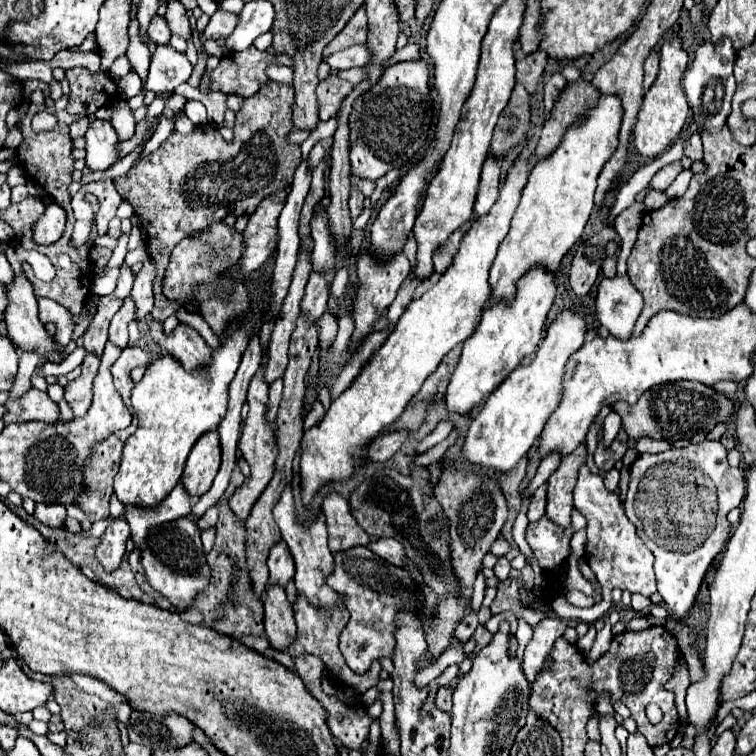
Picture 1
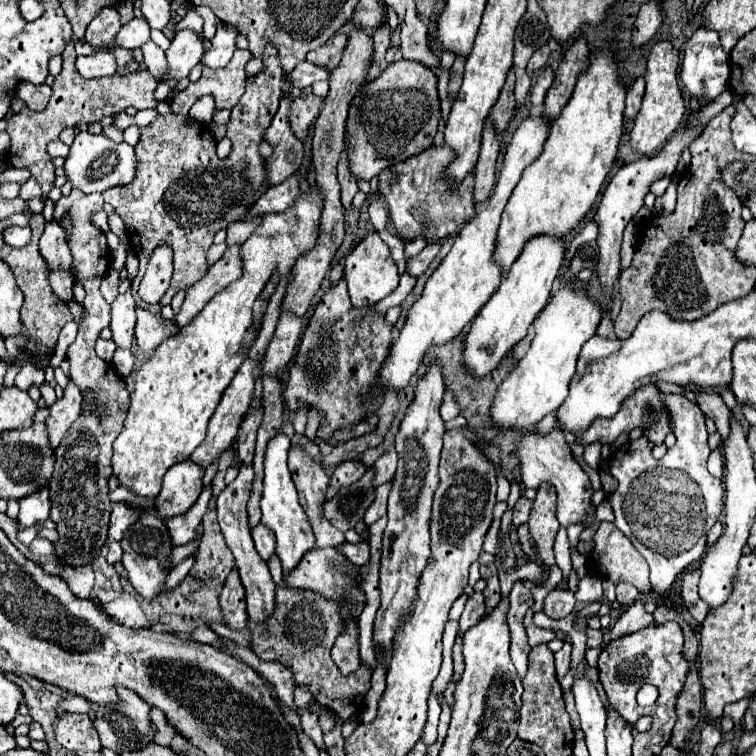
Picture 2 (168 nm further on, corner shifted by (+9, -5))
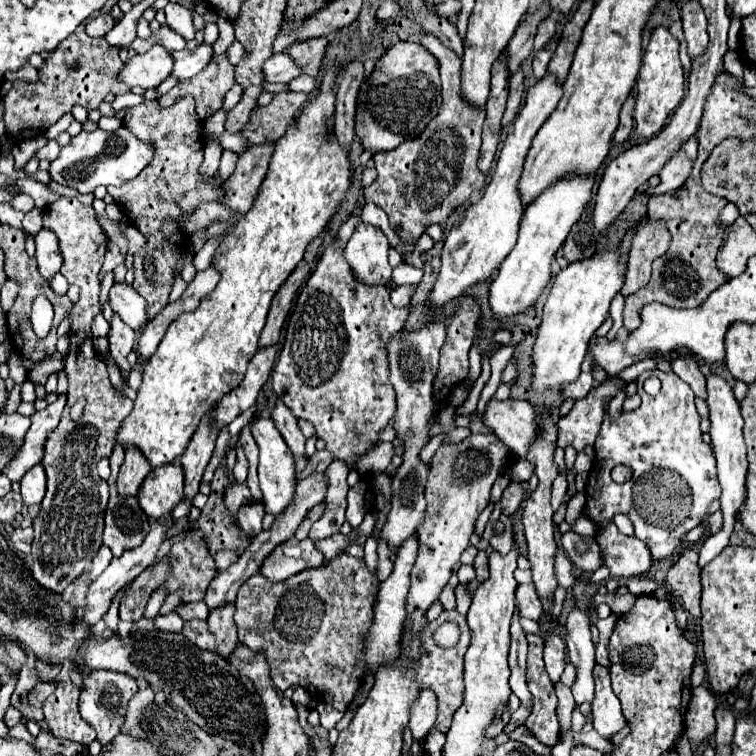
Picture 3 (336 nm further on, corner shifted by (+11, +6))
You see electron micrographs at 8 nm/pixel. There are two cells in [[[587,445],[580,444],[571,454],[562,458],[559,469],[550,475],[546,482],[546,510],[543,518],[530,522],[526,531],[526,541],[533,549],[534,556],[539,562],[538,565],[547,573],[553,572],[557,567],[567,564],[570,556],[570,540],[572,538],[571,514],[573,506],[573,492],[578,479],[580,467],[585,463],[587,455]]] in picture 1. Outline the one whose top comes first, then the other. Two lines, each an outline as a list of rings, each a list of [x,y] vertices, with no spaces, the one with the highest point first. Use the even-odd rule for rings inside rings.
[[[580,444],[571,454],[562,458],[559,469],[550,475],[546,482],[546,510],[545,517],[551,522],[570,528],[573,506],[573,492],[578,479],[580,467],[585,463],[587,445]]]
[[[545,516],[530,522],[526,531],[526,541],[533,549],[538,565],[547,573],[567,564],[570,556],[572,528],[561,528]]]

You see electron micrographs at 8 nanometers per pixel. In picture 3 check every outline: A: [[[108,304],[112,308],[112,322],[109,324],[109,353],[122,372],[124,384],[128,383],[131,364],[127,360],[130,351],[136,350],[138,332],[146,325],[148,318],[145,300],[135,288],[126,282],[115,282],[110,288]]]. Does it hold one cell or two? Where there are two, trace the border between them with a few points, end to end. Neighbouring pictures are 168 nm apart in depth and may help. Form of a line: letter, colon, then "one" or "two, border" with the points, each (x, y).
A: two, border (114, 314), (126, 323), (137, 332)

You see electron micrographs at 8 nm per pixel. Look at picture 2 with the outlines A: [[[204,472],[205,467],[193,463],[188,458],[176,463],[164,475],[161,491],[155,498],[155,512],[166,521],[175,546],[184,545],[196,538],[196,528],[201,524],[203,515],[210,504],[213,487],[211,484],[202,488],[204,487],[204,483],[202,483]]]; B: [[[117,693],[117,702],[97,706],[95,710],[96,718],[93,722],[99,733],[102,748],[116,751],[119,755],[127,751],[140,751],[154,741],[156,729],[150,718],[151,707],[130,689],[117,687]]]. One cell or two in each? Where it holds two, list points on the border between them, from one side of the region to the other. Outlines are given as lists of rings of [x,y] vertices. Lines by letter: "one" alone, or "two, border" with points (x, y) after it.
A: two, border (203, 489), (185, 511), (164, 519)
B: one

